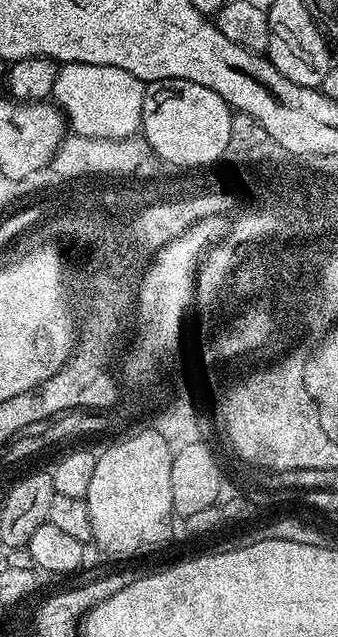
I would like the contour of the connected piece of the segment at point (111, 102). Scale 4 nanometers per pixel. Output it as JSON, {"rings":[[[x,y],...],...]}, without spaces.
{"rings":[[[65,63],[59,67],[51,96],[74,135],[123,140],[136,135],[142,127],[145,88],[136,75],[115,66]]]}

